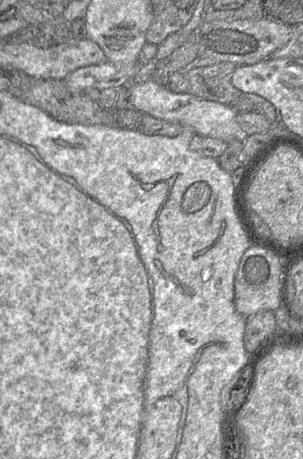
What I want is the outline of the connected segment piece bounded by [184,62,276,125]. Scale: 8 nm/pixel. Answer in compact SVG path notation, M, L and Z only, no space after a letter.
M219 62L208 67L186 69L184 73L189 81L189 93L224 104L237 113L259 113L272 125L276 120L273 104L259 95L242 92L233 86L231 79L237 66L231 62Z

